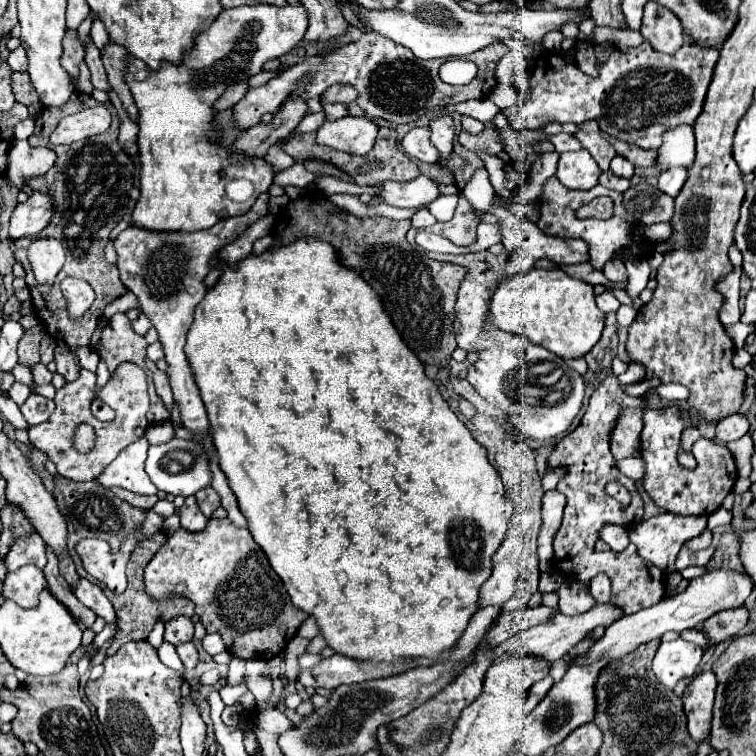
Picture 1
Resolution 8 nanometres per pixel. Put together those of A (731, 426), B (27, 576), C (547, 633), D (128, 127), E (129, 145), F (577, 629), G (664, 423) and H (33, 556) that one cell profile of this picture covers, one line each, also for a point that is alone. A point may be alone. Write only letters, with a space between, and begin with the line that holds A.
A
B
C F
D E
G
H

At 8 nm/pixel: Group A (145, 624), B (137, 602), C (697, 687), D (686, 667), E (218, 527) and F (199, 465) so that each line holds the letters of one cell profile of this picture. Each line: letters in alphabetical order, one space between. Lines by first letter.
A B
C
D
E
F

